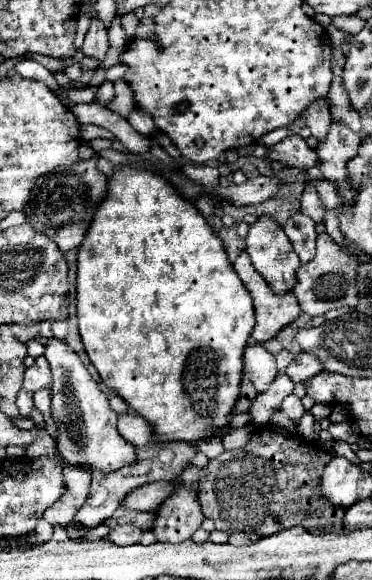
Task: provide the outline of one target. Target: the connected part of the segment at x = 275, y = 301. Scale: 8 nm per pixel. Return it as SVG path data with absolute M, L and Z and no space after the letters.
M244 251L236 263L234 271L246 285L246 289L252 295L254 309L256 309L256 327L252 331L252 337L256 343L266 343L278 335L280 329L294 323L302 309L294 295L274 295L268 283L264 283L264 277L252 267L248 253Z

